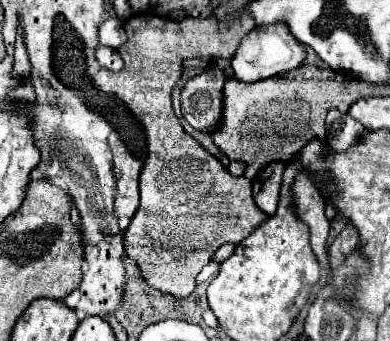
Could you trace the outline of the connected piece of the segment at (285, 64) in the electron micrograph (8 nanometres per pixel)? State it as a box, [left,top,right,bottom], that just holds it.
[232,25,306,83]

